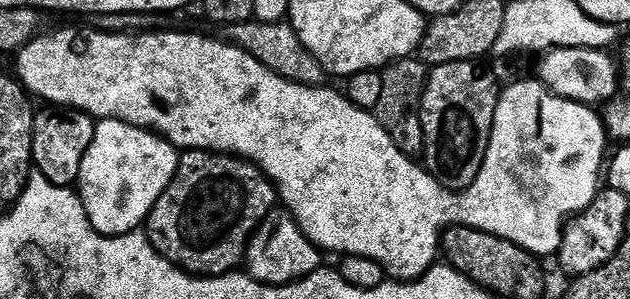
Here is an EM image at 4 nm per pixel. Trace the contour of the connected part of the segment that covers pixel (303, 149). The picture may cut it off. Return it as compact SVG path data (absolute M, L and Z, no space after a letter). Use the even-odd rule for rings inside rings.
M68 26L65 30L49 29L41 33L30 44L26 44L24 50L19 51L18 73L19 81L22 83L29 95L37 99L45 98L45 103L56 108L71 108L82 110L91 114L93 118L113 118L119 122L128 122L131 125L140 126L142 129L155 131L163 135L173 146L181 151L185 150L211 150L217 154L230 154L258 166L267 178L276 187L279 201L283 209L291 212L296 217L296 223L306 232L306 236L319 246L321 251L333 250L339 256L366 256L378 264L384 266L385 275L389 279L401 282L414 282L421 278L427 270L437 265L442 254L442 239L445 230L451 226L469 226L478 228L482 232L490 232L502 236L511 242L517 242L522 248L526 248L531 254L545 256L544 254L559 255L560 245L564 240L564 230L570 219L583 212L588 205L596 199L602 189L602 171L606 166L606 153L604 149L610 143L609 135L606 133L603 117L593 107L584 105L583 102L571 102L553 94L543 82L516 82L513 86L503 87L498 108L494 112L494 124L492 133L487 135L488 151L486 160L474 180L474 184L467 186L465 190L448 190L440 183L439 178L428 173L427 169L419 161L409 158L396 146L394 140L388 134L371 110L358 108L343 93L336 90L328 90L327 85L303 86L297 82L286 80L270 68L266 68L254 56L250 56L241 46L233 46L227 40L219 42L216 38L203 38L200 34L160 34L161 32L125 32L113 34L89 28L80 31L76 26Z

